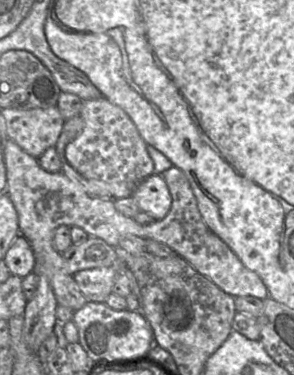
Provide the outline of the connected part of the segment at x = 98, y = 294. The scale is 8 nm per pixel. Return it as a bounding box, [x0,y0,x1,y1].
[73,265,119,303]

